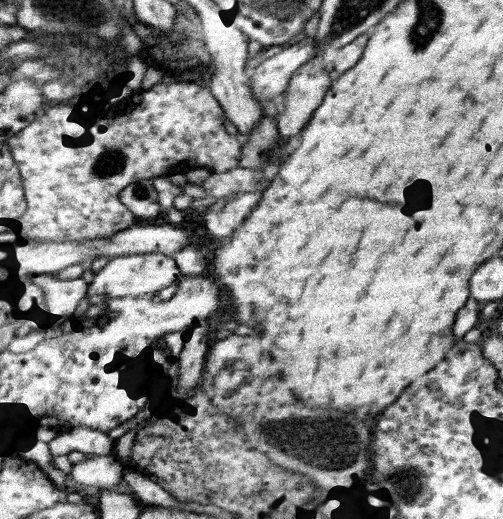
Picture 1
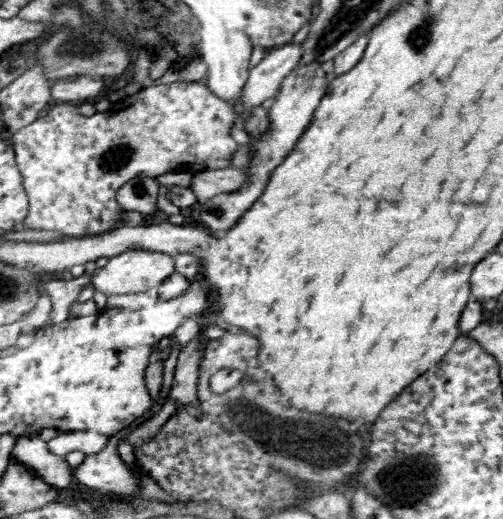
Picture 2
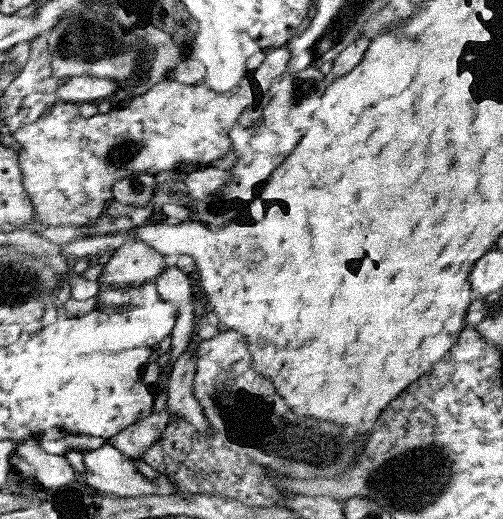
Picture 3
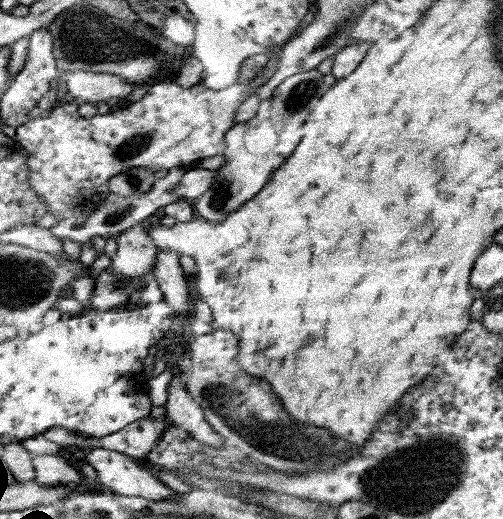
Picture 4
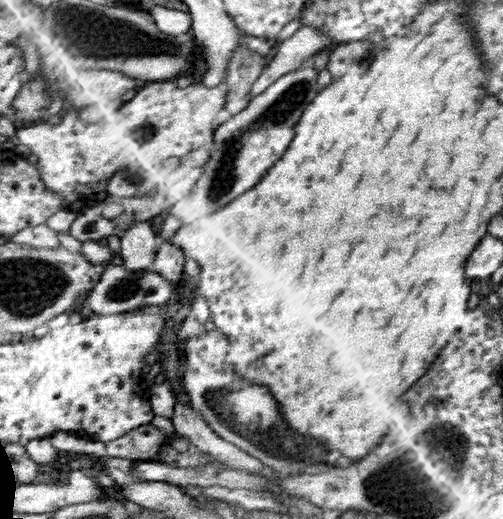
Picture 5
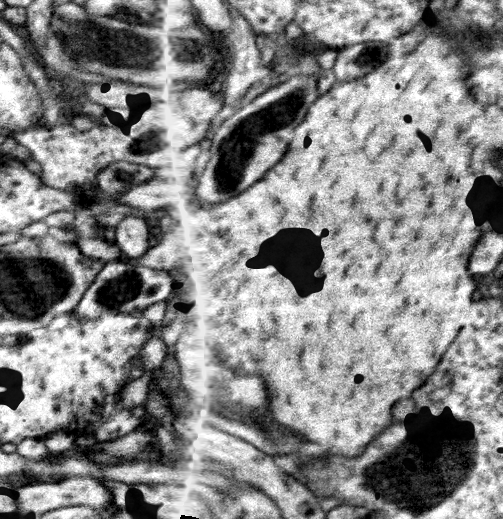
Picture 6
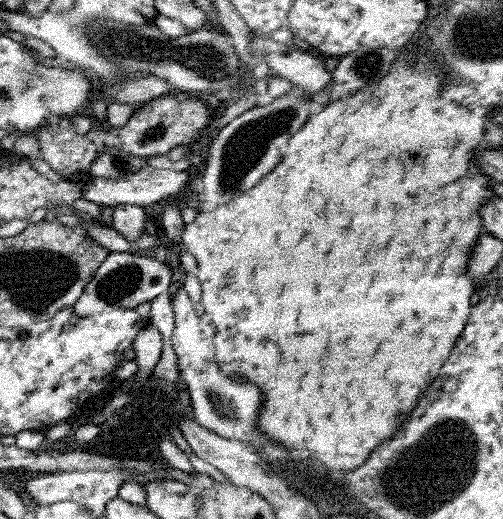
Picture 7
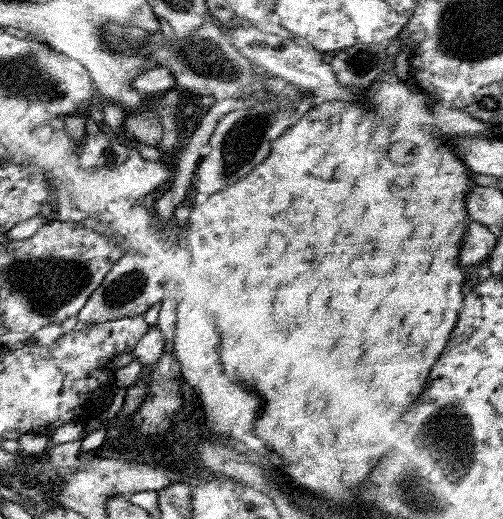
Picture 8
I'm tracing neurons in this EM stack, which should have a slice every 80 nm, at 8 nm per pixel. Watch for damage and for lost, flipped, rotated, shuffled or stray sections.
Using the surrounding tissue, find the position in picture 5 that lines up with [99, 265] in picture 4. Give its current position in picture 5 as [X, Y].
[103, 270]

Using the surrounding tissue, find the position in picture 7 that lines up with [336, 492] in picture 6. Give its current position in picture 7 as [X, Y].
[336, 498]

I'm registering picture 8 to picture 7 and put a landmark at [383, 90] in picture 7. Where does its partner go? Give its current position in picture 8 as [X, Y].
[377, 84]

